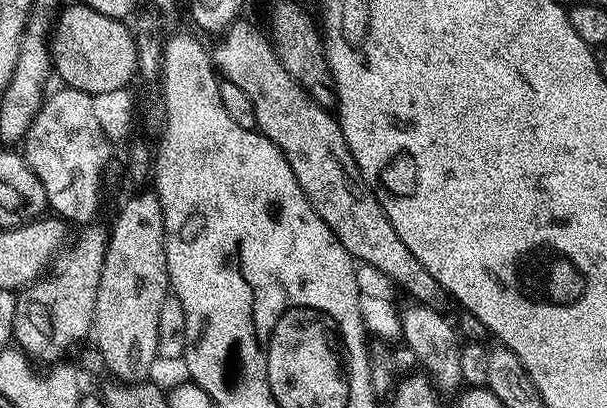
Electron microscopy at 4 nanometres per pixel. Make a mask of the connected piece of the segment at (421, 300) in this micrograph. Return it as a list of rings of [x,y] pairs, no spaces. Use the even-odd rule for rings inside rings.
[[[234,24],[222,33],[223,41],[210,53],[211,62],[223,80],[233,82],[233,86],[241,86],[241,90],[249,94],[255,111],[255,128],[265,138],[269,138],[269,142],[273,142],[273,146],[277,146],[281,154],[285,154],[285,162],[289,162],[289,170],[293,170],[293,178],[297,178],[297,186],[301,186],[311,209],[323,219],[329,230],[333,230],[333,234],[339,239],[341,246],[345,246],[350,256],[358,258],[362,263],[364,260],[369,267],[376,268],[396,280],[412,296],[415,304],[425,304],[436,310],[446,309],[446,304],[449,304],[446,289],[441,286],[441,282],[437,282],[437,278],[433,278],[433,274],[429,274],[429,270],[425,270],[425,266],[421,266],[421,262],[417,262],[409,246],[401,242],[397,230],[393,230],[393,226],[387,221],[379,200],[359,174],[359,168],[355,165],[353,154],[345,142],[345,134],[338,119],[326,107],[319,105],[291,77],[285,66],[281,66],[277,54],[271,48],[270,39],[260,29],[259,33],[251,24]]]

